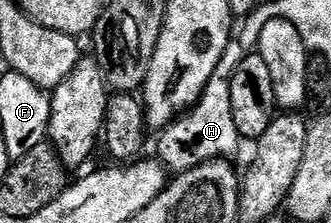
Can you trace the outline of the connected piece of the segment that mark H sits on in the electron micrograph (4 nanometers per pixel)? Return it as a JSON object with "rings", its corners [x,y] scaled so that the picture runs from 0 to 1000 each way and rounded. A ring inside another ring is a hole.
{"rings":[[[719,175],[698,179],[683,202],[656,314],[634,345],[607,448],[586,489],[568,493],[550,525],[532,529],[483,601],[477,709],[495,744],[523,776],[544,780],[559,762],[644,717],[695,709],[731,646],[734,619],[716,587],[704,538],[701,390],[704,327],[740,260],[746,224]]]}

